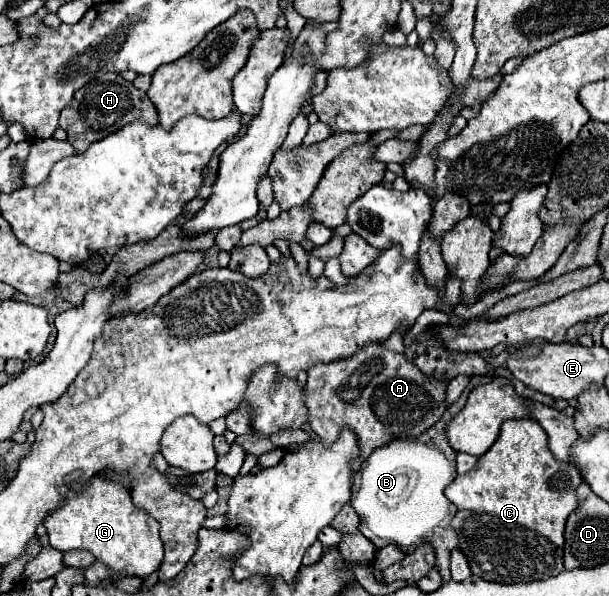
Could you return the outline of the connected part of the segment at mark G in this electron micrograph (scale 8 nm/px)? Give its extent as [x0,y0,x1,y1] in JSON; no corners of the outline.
[45,477,163,579]

